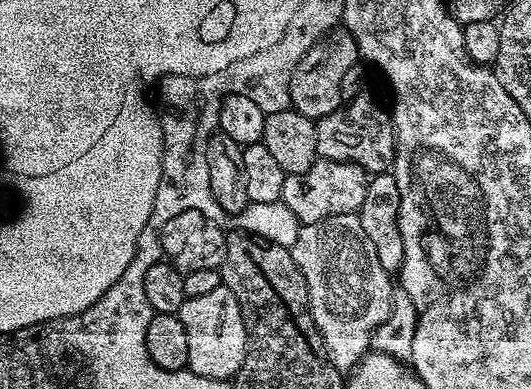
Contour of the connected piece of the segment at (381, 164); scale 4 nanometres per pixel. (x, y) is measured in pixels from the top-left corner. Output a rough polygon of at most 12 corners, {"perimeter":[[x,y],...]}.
{"perimeter":[[363,93],[315,122],[324,161],[395,164],[386,108]]}

